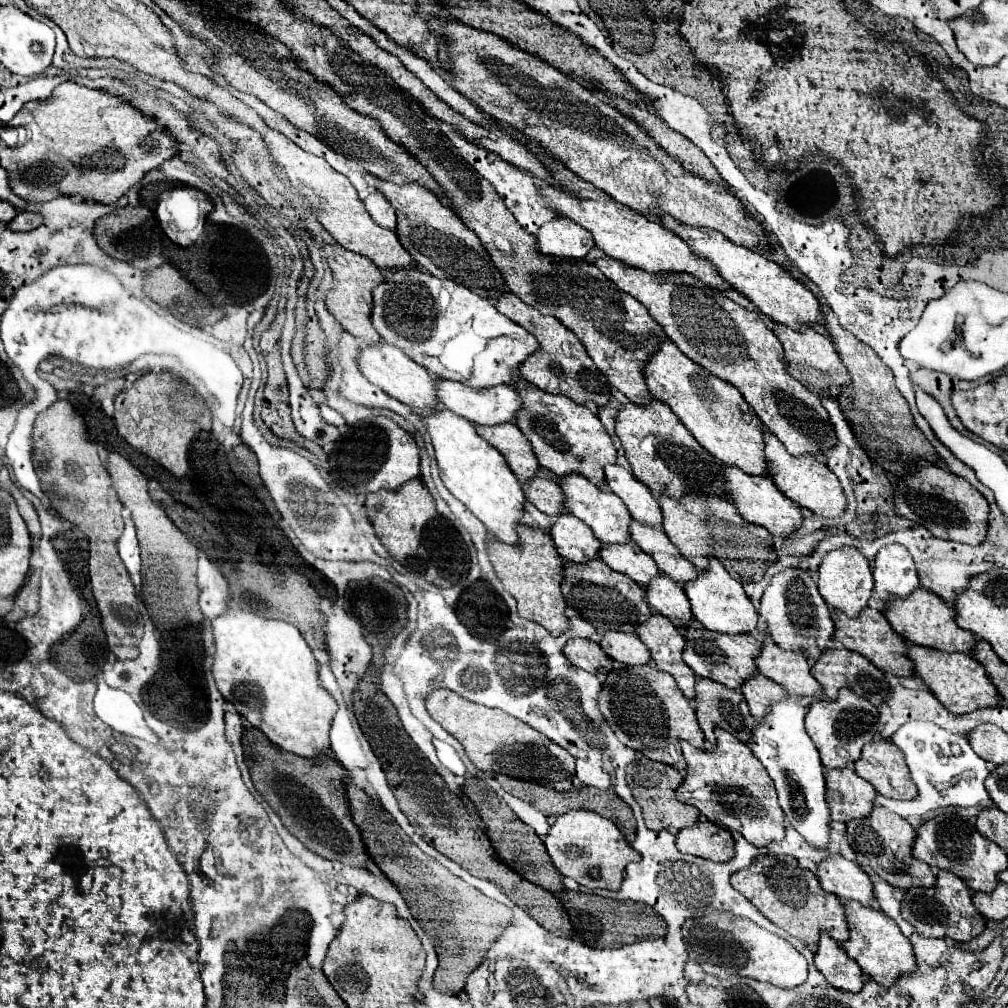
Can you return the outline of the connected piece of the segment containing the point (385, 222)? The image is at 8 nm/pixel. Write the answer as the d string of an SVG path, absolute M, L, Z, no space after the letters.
M379 192L371 194L365 200L365 208L367 208L367 212L371 214L371 218L379 226L395 230L395 226L397 226L397 214L395 214L395 208L391 206L391 202L387 202L387 198L383 194L379 194Z

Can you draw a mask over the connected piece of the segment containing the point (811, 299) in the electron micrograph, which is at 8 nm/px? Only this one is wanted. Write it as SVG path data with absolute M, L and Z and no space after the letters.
M663 218L661 224L669 230L673 230L679 238L683 238L697 256L703 256L715 264L719 274L745 298L749 298L763 314L771 316L775 322L785 324L789 328L801 330L803 326L815 326L823 324L823 312L821 304L815 298L815 294L797 278L793 278L787 270L783 270L777 262L769 260L763 254L757 254L755 250L737 246L729 242L723 234L709 230L709 228L691 228L685 224L675 222L673 218Z

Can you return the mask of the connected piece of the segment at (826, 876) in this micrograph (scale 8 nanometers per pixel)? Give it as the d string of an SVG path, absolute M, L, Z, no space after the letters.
M833 856L821 862L817 878L823 890L841 898L841 902L855 900L867 908L879 908L871 878L861 870L861 866L851 860L845 860L843 856Z

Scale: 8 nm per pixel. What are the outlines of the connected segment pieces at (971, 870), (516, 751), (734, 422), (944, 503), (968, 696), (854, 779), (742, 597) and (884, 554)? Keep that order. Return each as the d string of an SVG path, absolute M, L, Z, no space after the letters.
M939 814L925 822L917 830L913 856L921 862L927 862L929 866L957 874L973 892L993 892L999 882L997 874L1007 868L1007 852L995 846L995 842L989 842L977 834L977 828L957 814Z
M433 690L427 696L427 710L451 736L463 744L467 756L479 770L491 770L517 780L531 780L559 792L567 792L573 786L575 758L565 748L551 742L547 736L515 716L509 716L497 708L469 702L451 690Z
M663 342L645 368L651 394L673 410L703 448L723 464L737 466L745 474L769 476L769 464L763 454L763 424L737 388L695 364L673 342Z
M923 464L917 474L899 480L899 494L895 494L897 514L909 518L943 540L955 540L977 546L987 536L989 504L987 500L961 476L947 472L935 464Z
M909 644L909 658L915 662L915 674L923 678L929 690L937 696L937 700L953 714L967 714L979 708L995 708L1001 706L1001 696L995 690L995 684L987 678L983 664L979 664L969 654L949 654L933 648L921 648Z
M853 768L827 770L825 780L827 780L827 802L833 820L849 822L871 814L877 792L867 780L857 776Z
M717 558L709 560L709 570L701 572L695 582L685 584L685 594L691 600L693 616L713 632L725 632L725 634L749 634L757 628L759 614L755 612L755 606L747 598L741 582L731 578L731 574L723 568L723 564Z
M901 544L883 546L875 556L871 570L875 580L873 590L883 602L905 598L919 586L915 562Z

